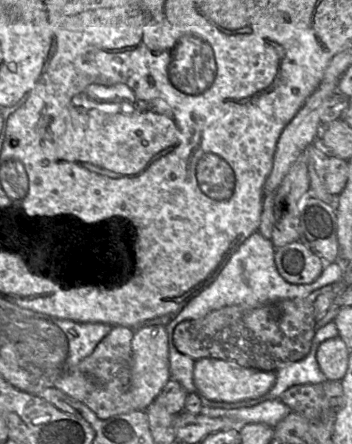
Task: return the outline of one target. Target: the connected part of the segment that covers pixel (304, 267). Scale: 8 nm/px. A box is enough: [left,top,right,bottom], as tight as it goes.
[274,240,326,285]

